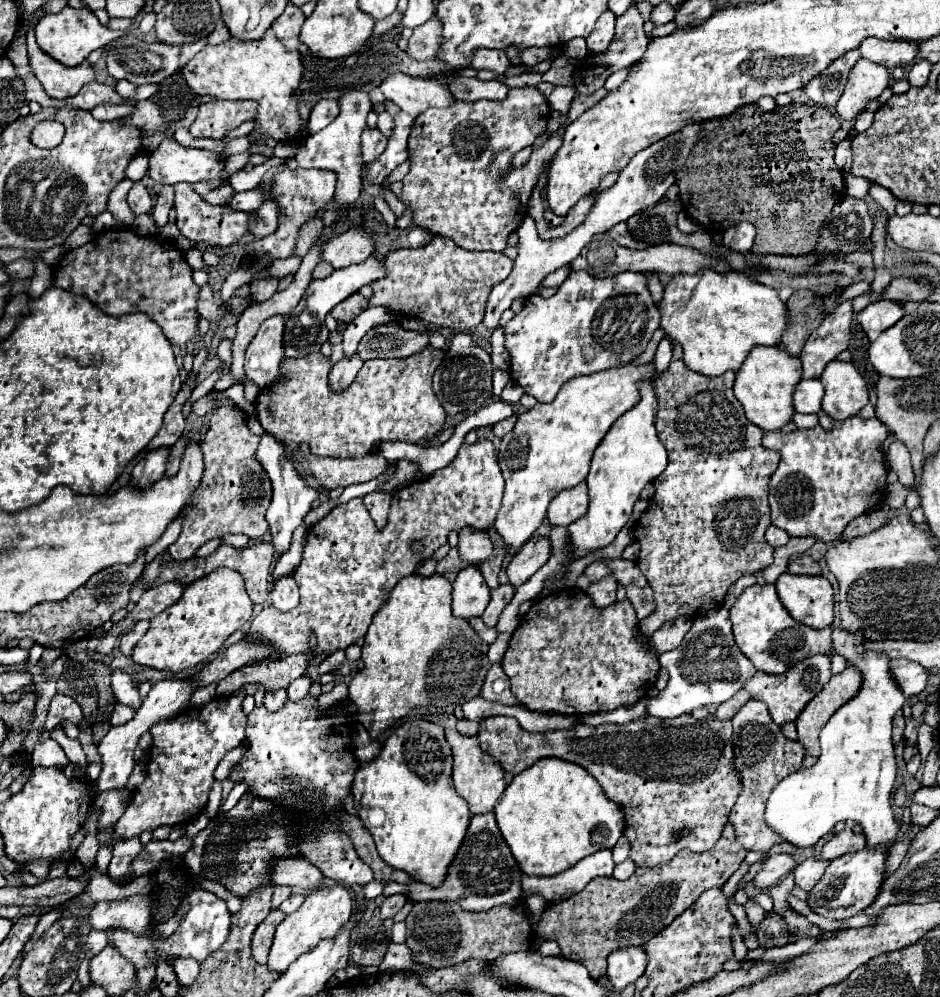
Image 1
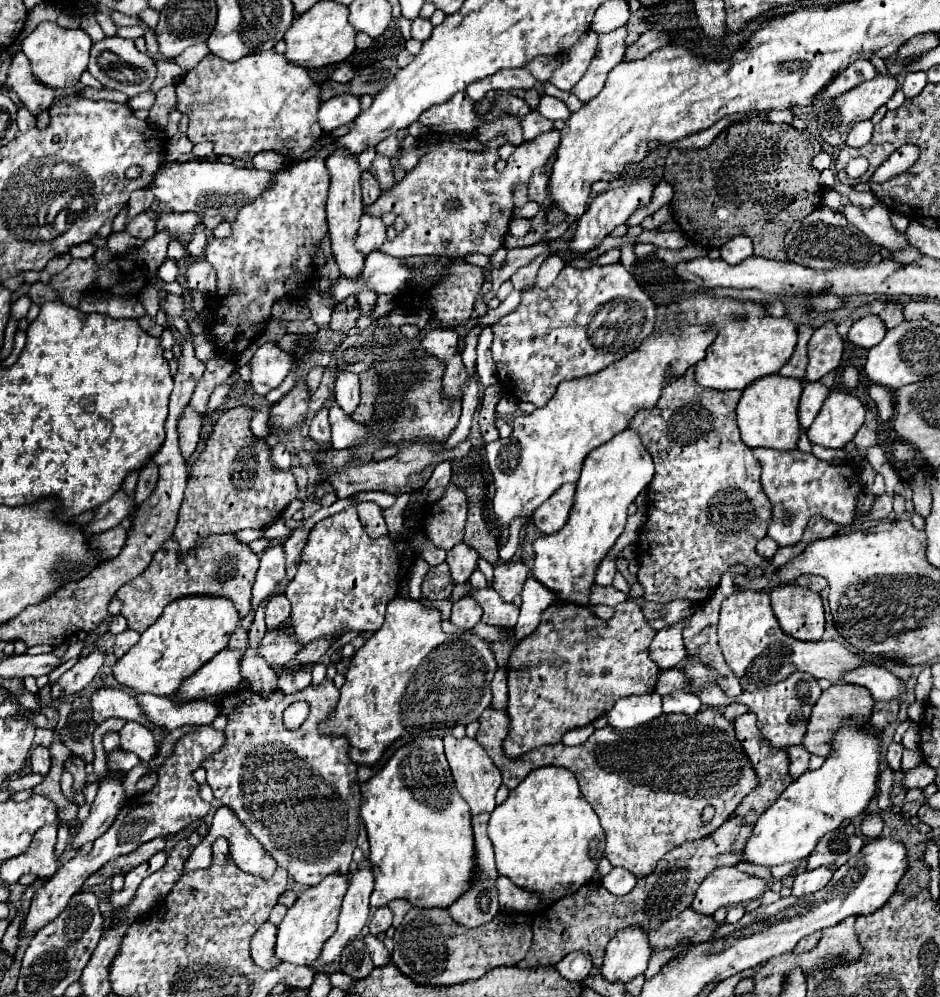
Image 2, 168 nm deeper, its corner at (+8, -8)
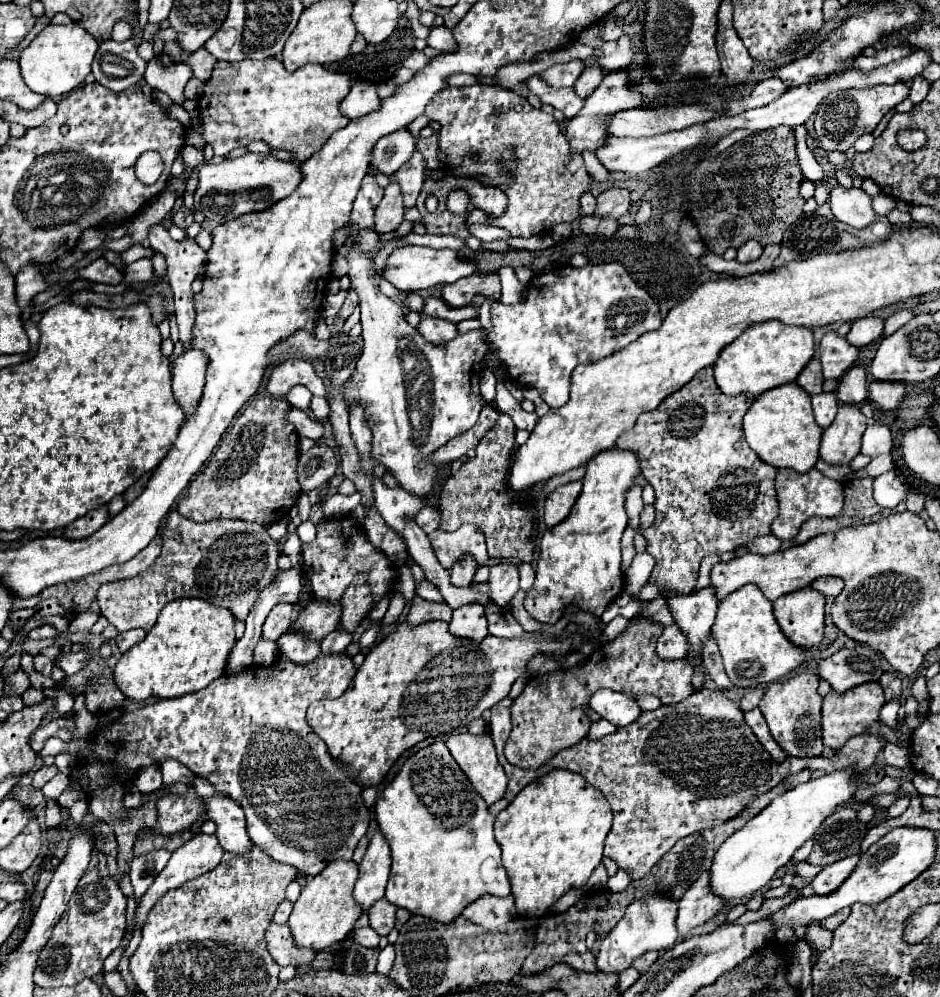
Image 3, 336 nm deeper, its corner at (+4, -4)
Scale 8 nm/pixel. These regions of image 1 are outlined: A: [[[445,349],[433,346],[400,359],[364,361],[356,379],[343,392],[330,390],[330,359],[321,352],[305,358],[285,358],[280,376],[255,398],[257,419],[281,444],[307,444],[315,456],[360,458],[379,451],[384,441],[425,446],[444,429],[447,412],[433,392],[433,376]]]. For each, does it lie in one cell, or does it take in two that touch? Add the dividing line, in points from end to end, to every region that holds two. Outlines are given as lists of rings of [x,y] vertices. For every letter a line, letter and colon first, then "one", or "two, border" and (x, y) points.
A: one

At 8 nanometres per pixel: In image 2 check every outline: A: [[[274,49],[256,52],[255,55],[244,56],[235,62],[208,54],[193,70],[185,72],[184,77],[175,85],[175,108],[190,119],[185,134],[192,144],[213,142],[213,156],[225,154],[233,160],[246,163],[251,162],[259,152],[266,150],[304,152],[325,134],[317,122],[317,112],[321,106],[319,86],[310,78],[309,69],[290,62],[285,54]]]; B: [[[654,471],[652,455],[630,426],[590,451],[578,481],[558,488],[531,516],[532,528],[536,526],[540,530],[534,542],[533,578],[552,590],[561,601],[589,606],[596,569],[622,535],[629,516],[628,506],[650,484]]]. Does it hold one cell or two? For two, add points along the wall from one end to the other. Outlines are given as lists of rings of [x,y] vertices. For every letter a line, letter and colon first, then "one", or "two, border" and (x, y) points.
A: one
B: two, border (575, 483), (575, 498), (571, 512), (563, 527), (554, 533), (540, 535)

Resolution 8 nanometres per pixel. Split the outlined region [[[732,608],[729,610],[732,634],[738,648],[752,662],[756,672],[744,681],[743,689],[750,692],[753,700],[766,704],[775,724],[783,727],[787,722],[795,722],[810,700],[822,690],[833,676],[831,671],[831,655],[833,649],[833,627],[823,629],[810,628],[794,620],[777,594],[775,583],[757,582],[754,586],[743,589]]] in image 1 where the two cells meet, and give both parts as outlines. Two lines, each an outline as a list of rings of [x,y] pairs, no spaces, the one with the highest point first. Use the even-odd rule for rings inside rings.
[[[757,582],[743,589],[729,610],[732,634],[738,648],[756,671],[784,674],[792,665],[814,655],[833,655],[833,627],[810,628],[794,620],[777,594],[775,583]]]
[[[814,655],[792,665],[784,674],[773,675],[756,671],[744,681],[743,689],[750,692],[753,700],[766,704],[774,723],[783,727],[787,722],[795,722],[810,700],[829,682],[833,676],[830,662],[831,655]]]

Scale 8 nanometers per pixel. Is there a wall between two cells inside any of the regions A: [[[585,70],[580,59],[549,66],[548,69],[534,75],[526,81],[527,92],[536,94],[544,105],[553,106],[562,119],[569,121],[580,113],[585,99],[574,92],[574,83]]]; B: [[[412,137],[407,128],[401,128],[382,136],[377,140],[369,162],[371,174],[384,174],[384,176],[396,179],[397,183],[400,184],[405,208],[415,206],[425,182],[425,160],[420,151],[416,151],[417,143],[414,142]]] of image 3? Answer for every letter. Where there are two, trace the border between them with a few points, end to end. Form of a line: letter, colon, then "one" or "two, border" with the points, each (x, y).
A: two, border (538, 75), (553, 87), (572, 87)
B: two, border (415, 150), (403, 164), (392, 177)

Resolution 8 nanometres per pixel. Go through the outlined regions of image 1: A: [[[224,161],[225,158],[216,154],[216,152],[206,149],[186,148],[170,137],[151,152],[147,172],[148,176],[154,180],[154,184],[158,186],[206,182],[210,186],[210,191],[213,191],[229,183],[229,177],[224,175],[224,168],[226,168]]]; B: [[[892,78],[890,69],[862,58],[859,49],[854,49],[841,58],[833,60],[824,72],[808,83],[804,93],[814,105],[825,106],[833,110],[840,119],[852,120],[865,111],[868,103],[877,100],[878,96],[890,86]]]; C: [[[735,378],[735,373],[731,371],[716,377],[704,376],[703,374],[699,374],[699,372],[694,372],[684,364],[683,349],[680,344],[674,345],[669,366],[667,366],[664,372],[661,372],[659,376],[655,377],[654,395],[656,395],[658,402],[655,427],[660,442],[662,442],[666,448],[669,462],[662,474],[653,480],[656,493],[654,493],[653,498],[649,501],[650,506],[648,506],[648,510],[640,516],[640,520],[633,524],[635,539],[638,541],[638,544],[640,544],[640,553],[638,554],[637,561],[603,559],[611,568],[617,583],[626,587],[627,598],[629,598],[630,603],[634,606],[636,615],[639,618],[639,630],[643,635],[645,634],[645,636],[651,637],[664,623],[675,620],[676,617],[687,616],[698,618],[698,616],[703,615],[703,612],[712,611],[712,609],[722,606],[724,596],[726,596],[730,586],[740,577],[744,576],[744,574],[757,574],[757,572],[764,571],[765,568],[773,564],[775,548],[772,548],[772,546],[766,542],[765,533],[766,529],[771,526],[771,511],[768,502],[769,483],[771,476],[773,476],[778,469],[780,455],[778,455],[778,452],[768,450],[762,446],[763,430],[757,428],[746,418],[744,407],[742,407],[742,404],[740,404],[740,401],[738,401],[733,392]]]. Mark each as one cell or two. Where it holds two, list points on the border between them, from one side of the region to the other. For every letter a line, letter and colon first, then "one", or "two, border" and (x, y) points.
A: one
B: two, border (862, 58), (850, 70), (841, 96), (833, 109)
C: two, border (635, 562), (651, 587), (655, 604), (654, 610), (639, 621)

